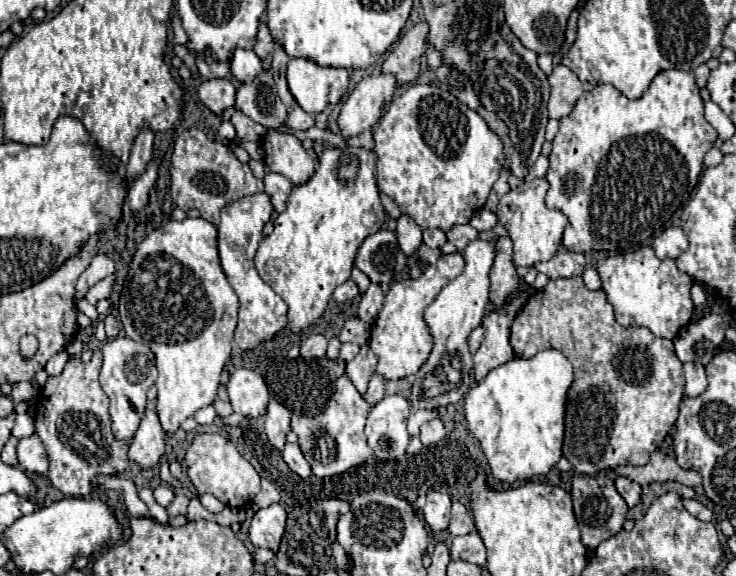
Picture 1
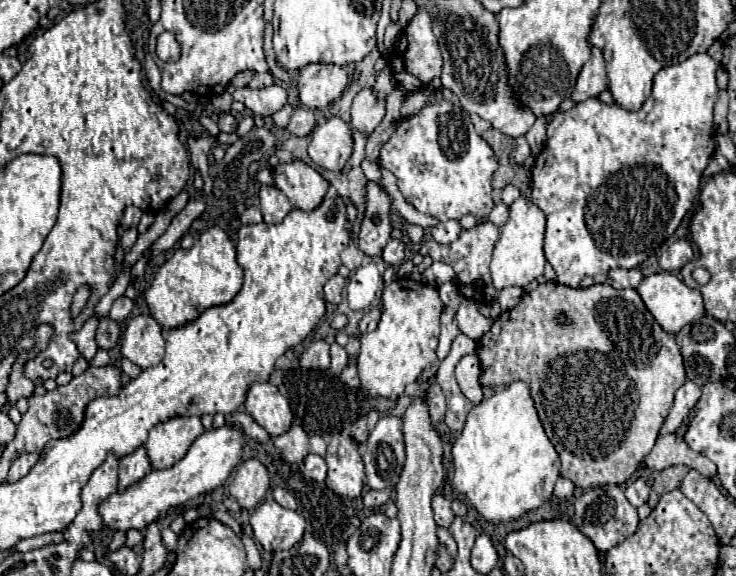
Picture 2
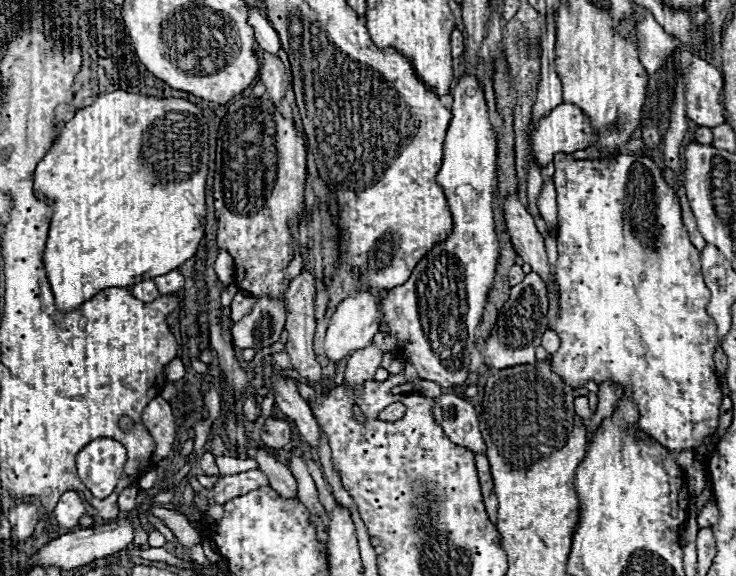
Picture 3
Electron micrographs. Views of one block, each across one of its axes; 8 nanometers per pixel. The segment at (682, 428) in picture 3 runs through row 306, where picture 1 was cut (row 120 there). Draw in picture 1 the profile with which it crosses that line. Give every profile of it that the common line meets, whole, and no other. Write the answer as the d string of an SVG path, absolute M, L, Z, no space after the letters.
M662 70L662 72L658 72L656 78L652 80L650 88L638 100L626 98L624 94L620 94L610 84L598 84L594 90L584 92L580 96L580 100L576 102L574 110L566 118L560 120L560 130L558 130L556 138L552 140L552 152L548 156L550 166L548 166L548 172L546 172L546 180L548 180L550 188L548 188L548 194L546 194L546 206L564 212L570 220L570 226L572 226L572 228L564 230L562 246L570 252L582 252L582 254L592 252L592 250L596 250L596 252L626 252L626 250L636 250L644 240L650 240L652 236L662 232L664 224L672 218L672 214L678 210L678 206L684 206L690 199L692 190L698 184L698 176L702 172L704 154L714 146L716 138L718 138L718 132L704 120L704 104L702 104L702 98L700 98L700 90L694 82L694 76L688 74L688 72L682 72L682 70Z

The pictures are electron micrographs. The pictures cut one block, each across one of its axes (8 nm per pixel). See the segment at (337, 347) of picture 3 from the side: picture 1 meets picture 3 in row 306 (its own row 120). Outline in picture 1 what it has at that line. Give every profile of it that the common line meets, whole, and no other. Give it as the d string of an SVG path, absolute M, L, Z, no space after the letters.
M376 74L362 78L340 110L338 116L340 134L344 138L352 138L370 130L384 114L384 108L392 102L396 90L398 84L394 76Z

